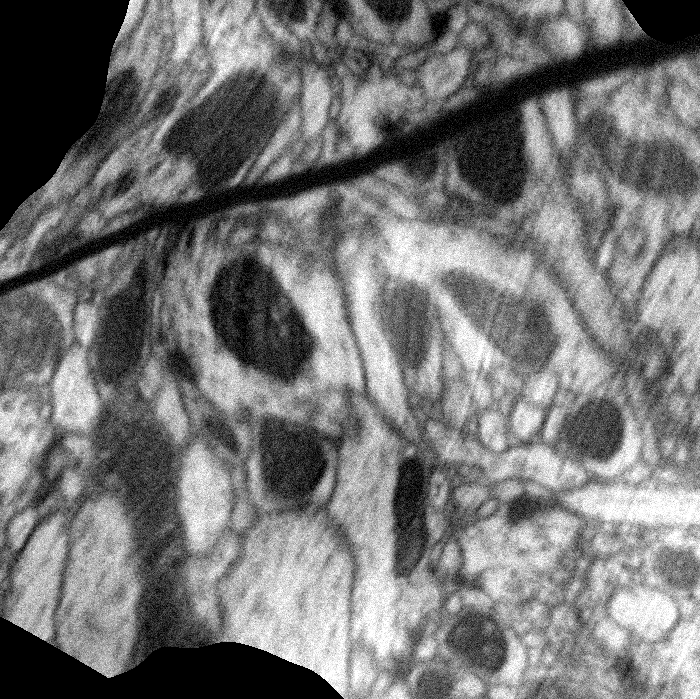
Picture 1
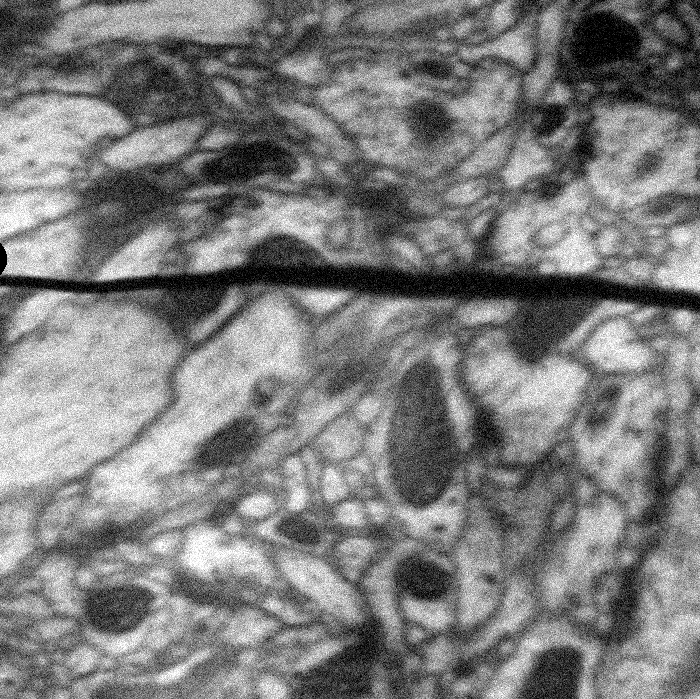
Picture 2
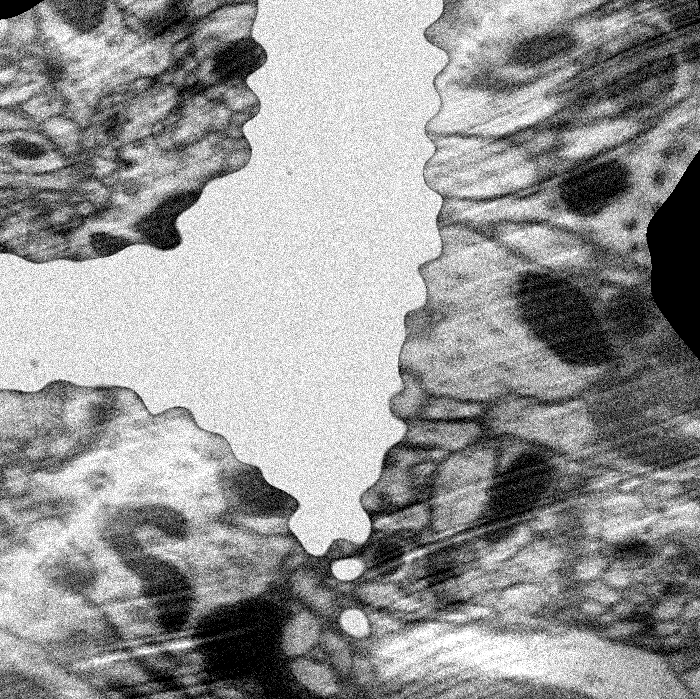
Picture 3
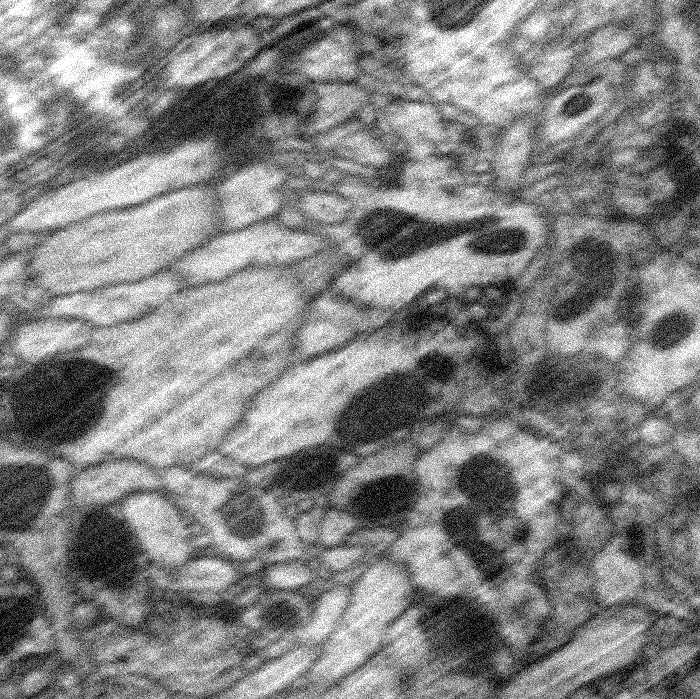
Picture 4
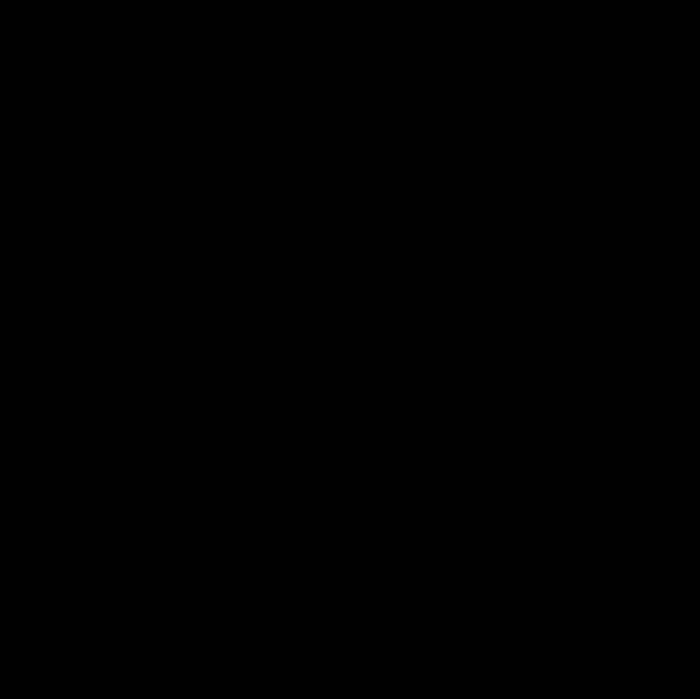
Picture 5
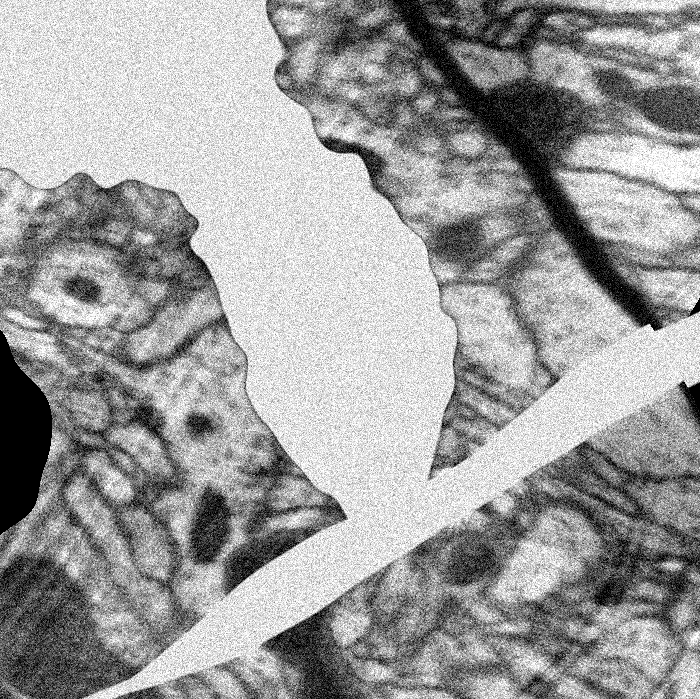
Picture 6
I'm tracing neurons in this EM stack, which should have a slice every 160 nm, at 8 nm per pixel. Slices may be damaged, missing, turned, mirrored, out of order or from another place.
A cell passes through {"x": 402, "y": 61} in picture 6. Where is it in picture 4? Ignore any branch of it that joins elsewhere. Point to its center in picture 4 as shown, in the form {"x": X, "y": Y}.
{"x": 357, "y": 143}

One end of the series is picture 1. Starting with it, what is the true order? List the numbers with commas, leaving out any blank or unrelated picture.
1, 2, 6, 3, 4

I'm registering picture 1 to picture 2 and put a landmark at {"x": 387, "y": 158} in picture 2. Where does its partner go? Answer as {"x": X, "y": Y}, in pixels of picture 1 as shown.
{"x": 206, "y": 187}

